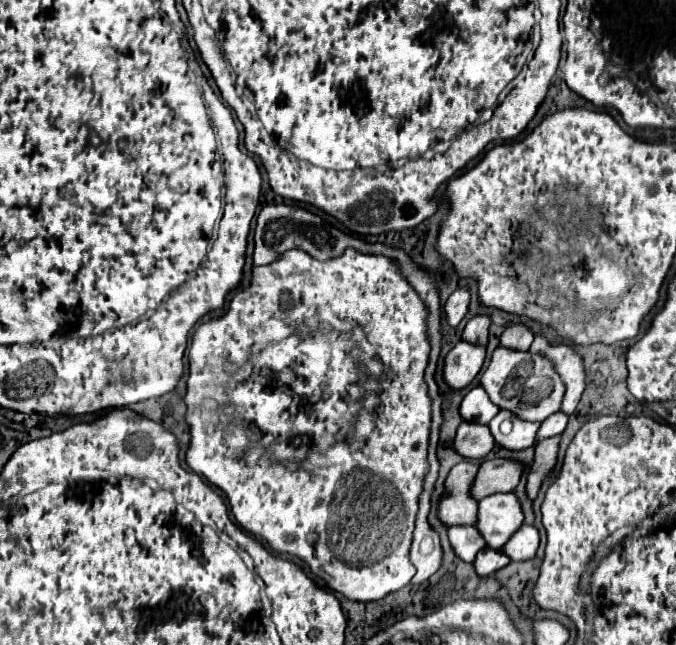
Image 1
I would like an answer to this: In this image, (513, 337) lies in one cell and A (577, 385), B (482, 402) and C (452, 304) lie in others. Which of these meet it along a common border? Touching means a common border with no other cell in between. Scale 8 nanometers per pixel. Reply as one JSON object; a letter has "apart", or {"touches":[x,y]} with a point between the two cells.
{"A":{"touches":[531,342]},"B":"apart","C":"apart"}

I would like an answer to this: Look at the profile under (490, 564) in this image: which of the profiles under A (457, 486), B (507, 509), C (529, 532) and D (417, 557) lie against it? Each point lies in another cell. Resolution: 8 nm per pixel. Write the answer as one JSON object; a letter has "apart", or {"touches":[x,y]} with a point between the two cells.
{"A":"apart","B":{"touches":[491,548]},"C":{"touches":[505,555]},"D":"apart"}

